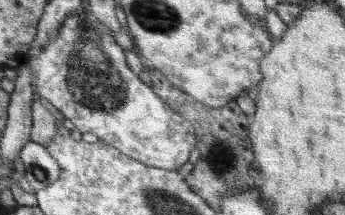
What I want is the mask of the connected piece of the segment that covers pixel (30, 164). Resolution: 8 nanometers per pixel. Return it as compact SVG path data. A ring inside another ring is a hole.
M32 140L21 153L26 173L25 185L36 193L47 190L57 183L62 175L60 162L44 144Z

